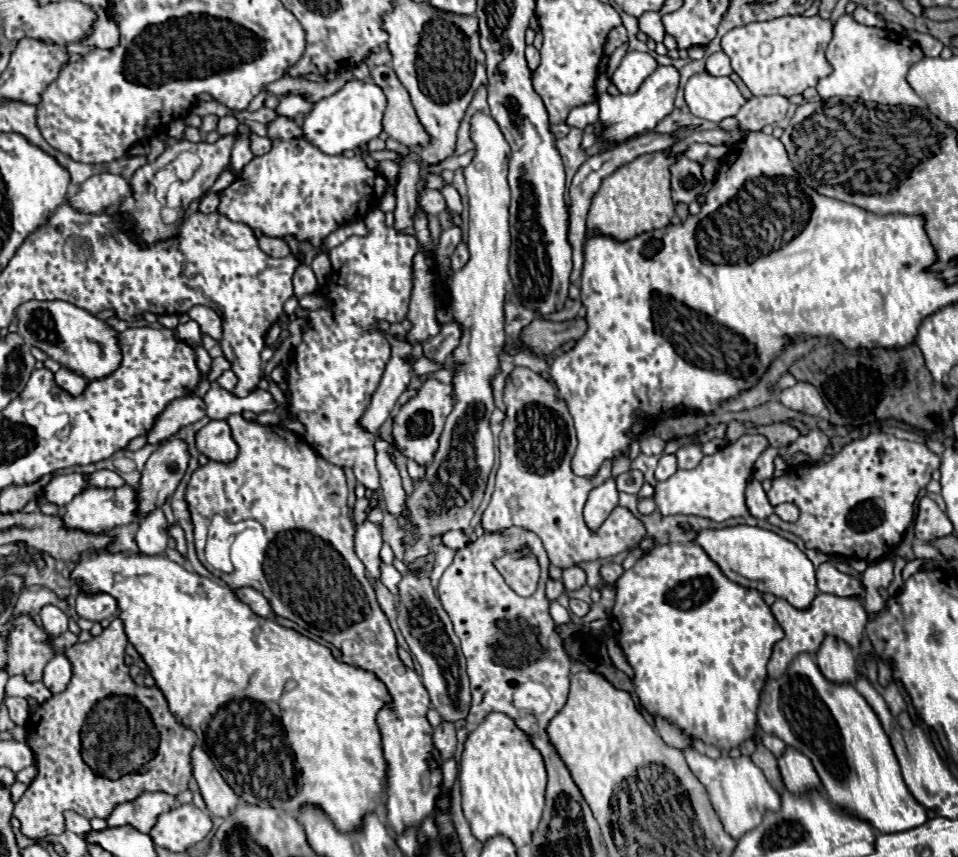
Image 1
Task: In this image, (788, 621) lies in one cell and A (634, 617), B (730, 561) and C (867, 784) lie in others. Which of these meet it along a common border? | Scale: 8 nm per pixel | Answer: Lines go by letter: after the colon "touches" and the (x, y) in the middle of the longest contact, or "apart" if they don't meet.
A: touches (777, 641)
B: touches (795, 606)
C: touches (790, 664)

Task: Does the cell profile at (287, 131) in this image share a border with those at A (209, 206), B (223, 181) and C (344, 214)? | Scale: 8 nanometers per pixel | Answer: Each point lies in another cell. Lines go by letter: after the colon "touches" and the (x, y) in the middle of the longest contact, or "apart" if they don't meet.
A: apart
B: apart
C: touches (287, 140)

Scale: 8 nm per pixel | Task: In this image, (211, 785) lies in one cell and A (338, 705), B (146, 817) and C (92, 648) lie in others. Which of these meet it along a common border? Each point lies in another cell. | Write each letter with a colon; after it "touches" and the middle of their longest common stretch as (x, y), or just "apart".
A: touches (219, 772)
B: apart
C: touches (190, 759)

